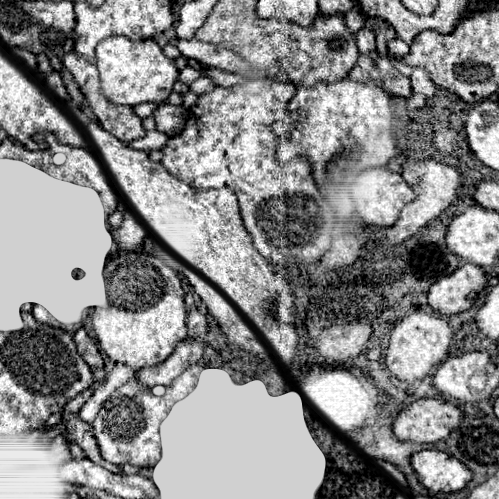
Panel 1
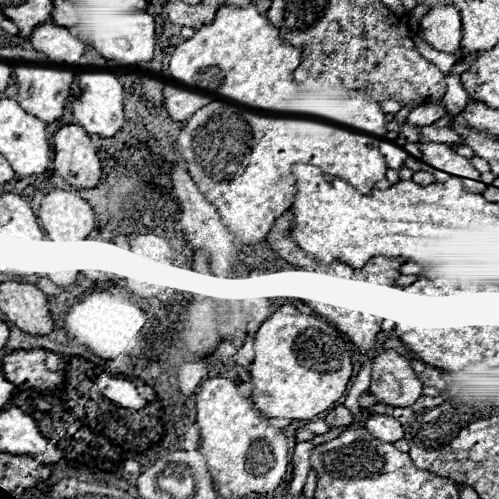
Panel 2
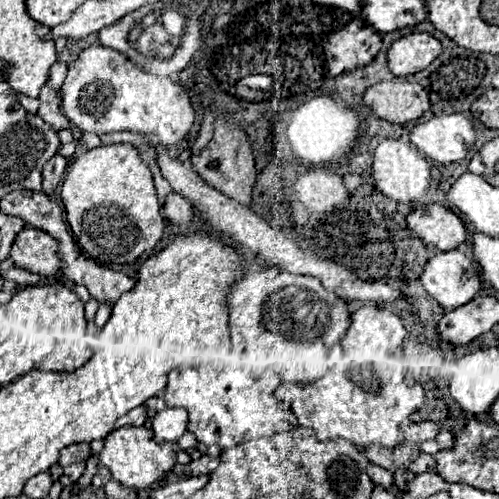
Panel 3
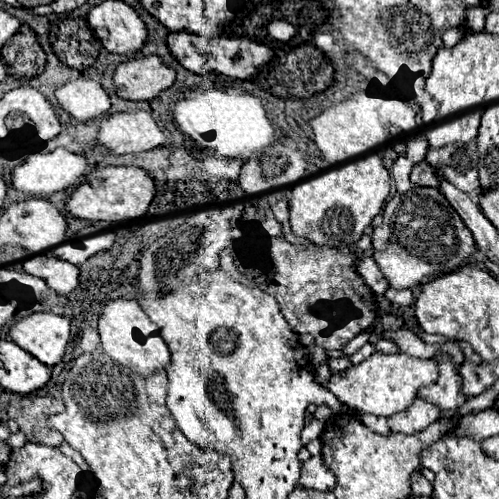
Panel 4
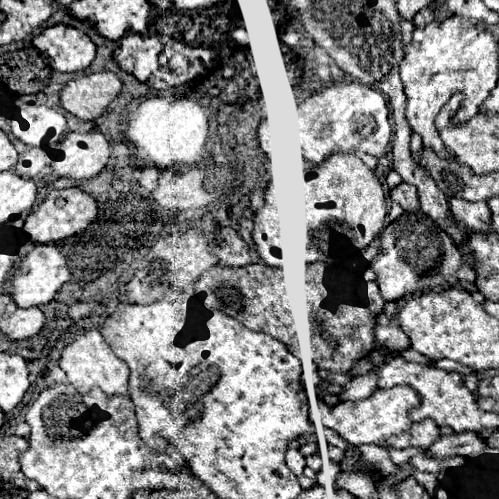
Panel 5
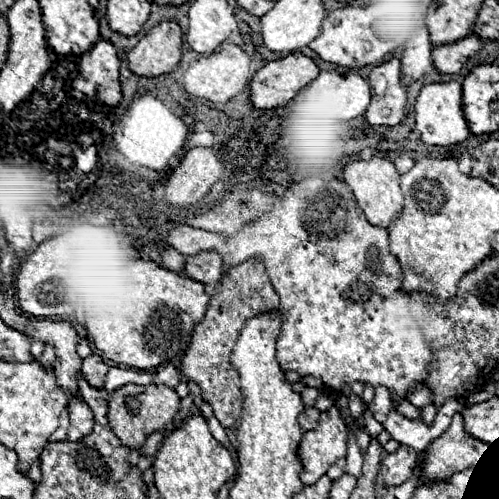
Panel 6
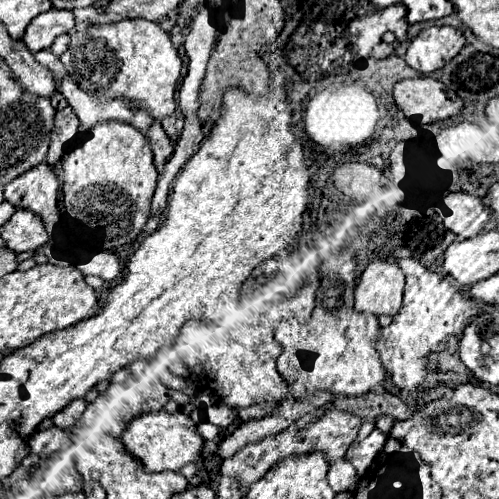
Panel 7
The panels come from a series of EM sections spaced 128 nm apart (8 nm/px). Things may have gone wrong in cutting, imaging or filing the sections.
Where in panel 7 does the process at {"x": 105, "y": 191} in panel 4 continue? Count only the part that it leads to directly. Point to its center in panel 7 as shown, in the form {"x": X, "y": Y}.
{"x": 464, "y": 216}

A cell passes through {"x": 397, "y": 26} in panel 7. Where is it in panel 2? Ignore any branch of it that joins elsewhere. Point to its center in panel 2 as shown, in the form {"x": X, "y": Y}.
{"x": 36, "y": 368}

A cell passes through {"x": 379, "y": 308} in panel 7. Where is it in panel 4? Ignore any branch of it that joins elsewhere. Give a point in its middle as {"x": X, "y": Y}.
{"x": 126, "y": 336}

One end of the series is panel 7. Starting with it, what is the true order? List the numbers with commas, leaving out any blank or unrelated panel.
7, 1, 3, 2, 6, 5, 4

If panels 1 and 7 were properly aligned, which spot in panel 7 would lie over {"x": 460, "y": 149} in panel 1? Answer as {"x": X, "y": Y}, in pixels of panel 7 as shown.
{"x": 446, "y": 338}

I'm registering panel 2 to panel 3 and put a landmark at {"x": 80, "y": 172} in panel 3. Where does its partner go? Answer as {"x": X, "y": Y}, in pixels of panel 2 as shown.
{"x": 311, "y": 415}

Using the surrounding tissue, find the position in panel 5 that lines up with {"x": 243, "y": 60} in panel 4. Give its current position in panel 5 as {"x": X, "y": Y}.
{"x": 205, "y": 65}

